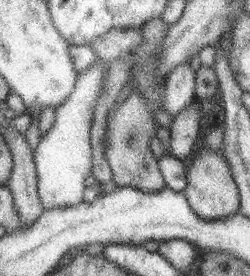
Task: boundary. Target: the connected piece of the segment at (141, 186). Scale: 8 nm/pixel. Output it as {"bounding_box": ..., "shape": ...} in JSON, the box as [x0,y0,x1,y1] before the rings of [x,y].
{"bounding_box":[103,19,166,192],"shape":[[[160,19],[145,22],[140,27],[141,45],[133,49],[126,60],[127,63],[131,62],[130,76],[134,86],[130,94],[119,105],[113,105],[107,113],[107,125],[103,131],[103,156],[107,160],[112,180],[117,187],[129,186],[147,192],[155,192],[164,187],[157,159],[149,149],[149,141],[155,136],[158,128],[153,123],[151,110],[161,109],[163,91],[162,82],[158,82],[153,75],[155,71],[153,54],[161,46],[166,28]]]}

